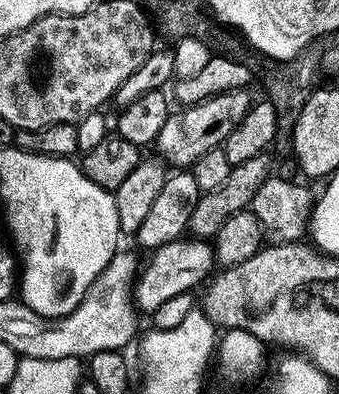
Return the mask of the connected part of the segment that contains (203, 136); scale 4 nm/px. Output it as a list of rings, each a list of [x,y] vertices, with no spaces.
[[[239,88],[181,107],[181,112],[169,111],[162,130],[158,130],[154,145],[155,151],[160,151],[159,159],[172,166],[191,166],[198,158],[202,158],[202,154],[206,154],[206,150],[221,147],[230,130],[234,130],[234,126],[238,126],[238,122],[242,122],[242,118],[246,118],[246,114],[252,109],[254,97],[250,93],[248,88]]]

